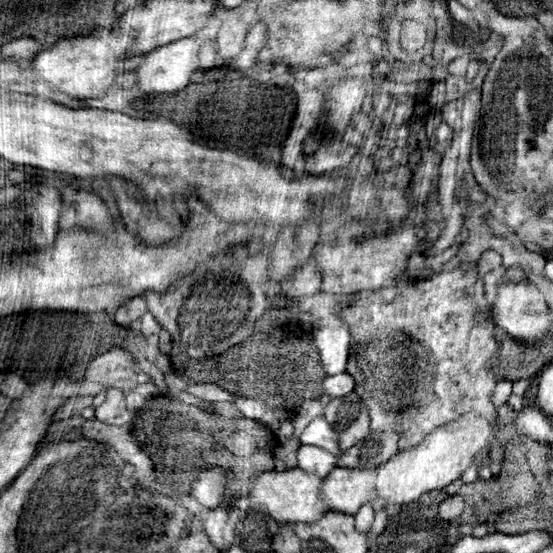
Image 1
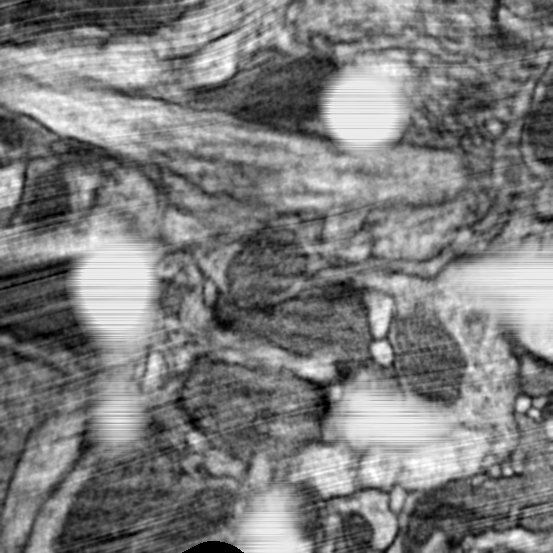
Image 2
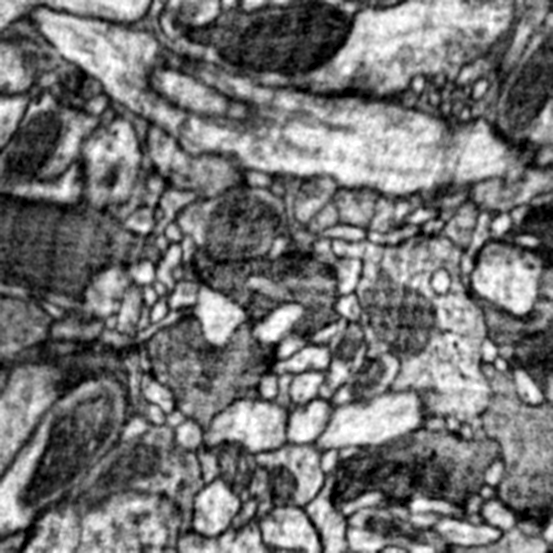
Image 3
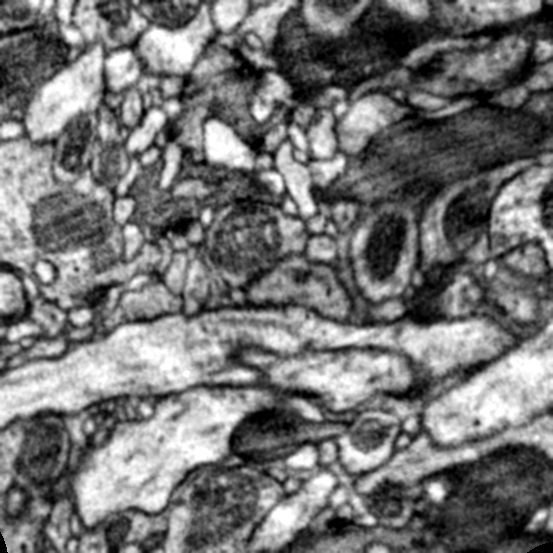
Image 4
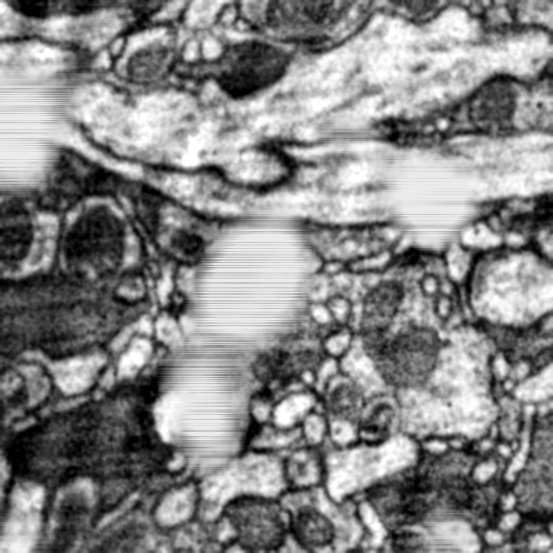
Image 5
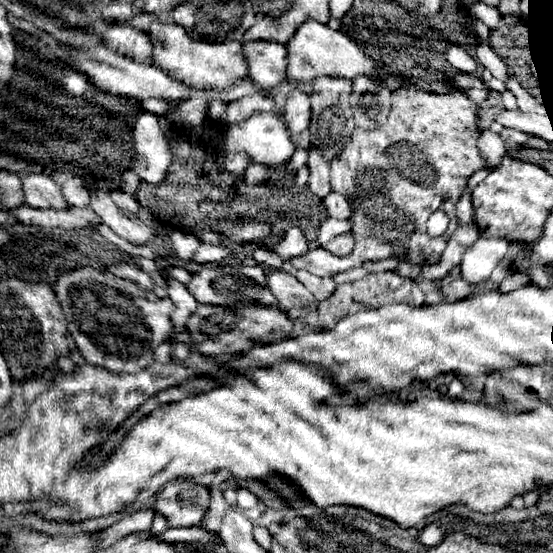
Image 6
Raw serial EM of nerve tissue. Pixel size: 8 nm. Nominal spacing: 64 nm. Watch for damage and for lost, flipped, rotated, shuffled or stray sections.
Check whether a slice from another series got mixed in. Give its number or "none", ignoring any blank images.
none

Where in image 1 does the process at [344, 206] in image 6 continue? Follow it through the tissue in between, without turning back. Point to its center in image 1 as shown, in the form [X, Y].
[339, 385]

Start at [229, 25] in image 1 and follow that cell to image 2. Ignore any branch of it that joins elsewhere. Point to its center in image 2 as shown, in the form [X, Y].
[274, 34]

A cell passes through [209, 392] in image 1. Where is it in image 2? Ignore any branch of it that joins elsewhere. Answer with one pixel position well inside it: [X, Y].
[223, 337]

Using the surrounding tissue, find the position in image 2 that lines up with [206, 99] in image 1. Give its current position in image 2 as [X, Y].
[251, 83]

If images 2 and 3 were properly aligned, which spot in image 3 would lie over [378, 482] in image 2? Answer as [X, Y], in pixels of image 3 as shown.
[314, 436]

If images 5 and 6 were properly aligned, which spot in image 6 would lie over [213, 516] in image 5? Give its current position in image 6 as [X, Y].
[177, 34]

